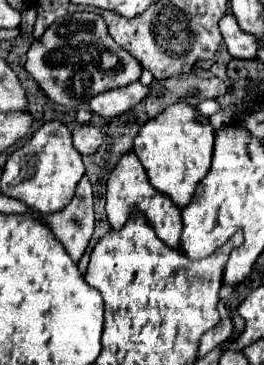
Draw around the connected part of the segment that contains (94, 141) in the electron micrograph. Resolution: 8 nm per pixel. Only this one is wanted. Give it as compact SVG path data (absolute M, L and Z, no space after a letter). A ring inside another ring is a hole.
M79 124L73 130L73 146L81 152L81 154L93 154L97 152L99 144L103 140L103 134L97 126L93 124Z

